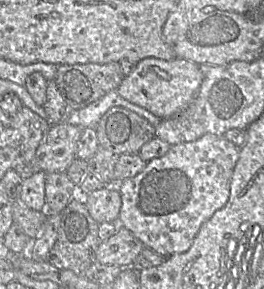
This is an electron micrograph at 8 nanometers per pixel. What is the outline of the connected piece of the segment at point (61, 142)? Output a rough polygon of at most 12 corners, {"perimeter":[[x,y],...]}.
{"perimeter":[[51,125],[35,151],[38,171],[65,173],[83,129]]}

